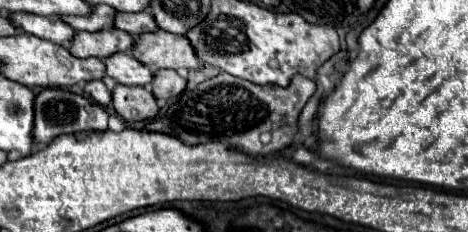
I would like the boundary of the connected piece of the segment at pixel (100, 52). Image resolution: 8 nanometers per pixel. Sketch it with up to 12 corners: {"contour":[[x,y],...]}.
{"contour":[[118,28],[76,32],[76,58],[132,52],[136,38]]}

